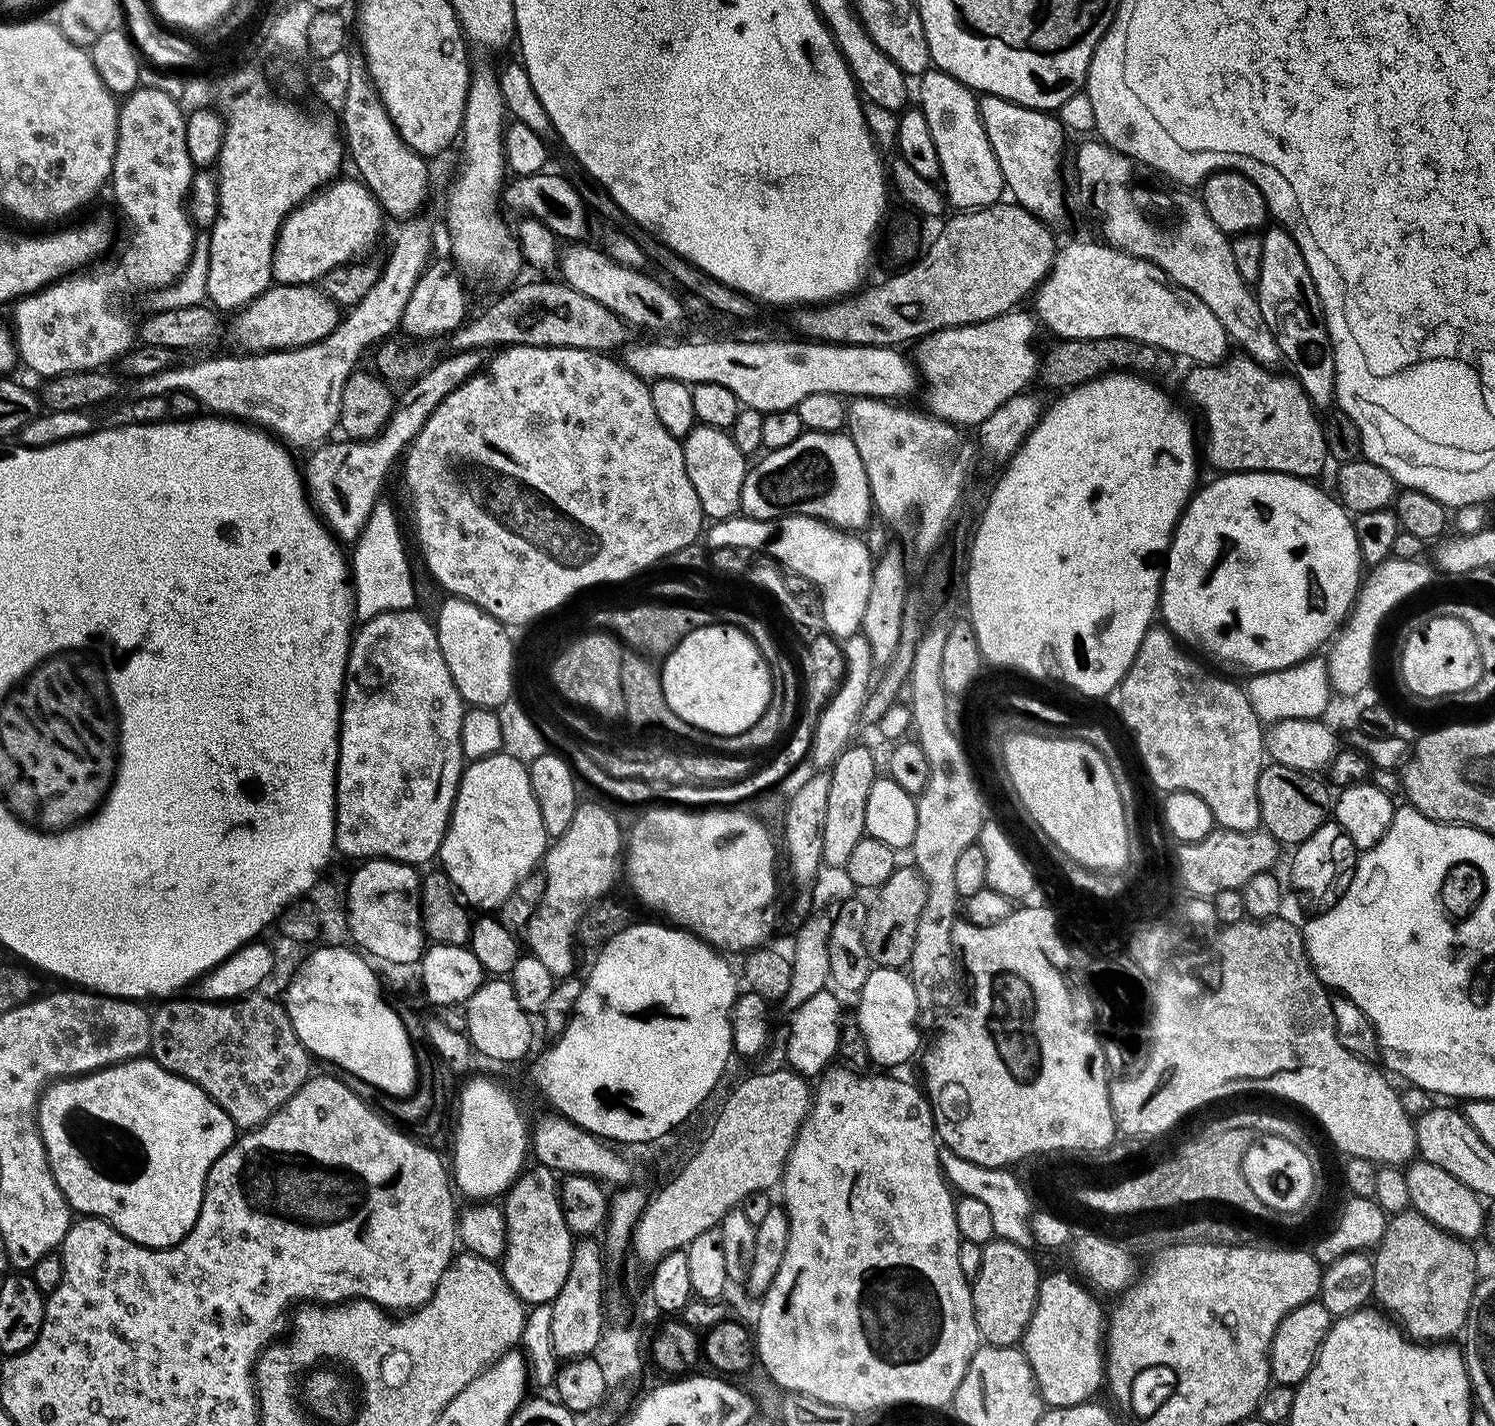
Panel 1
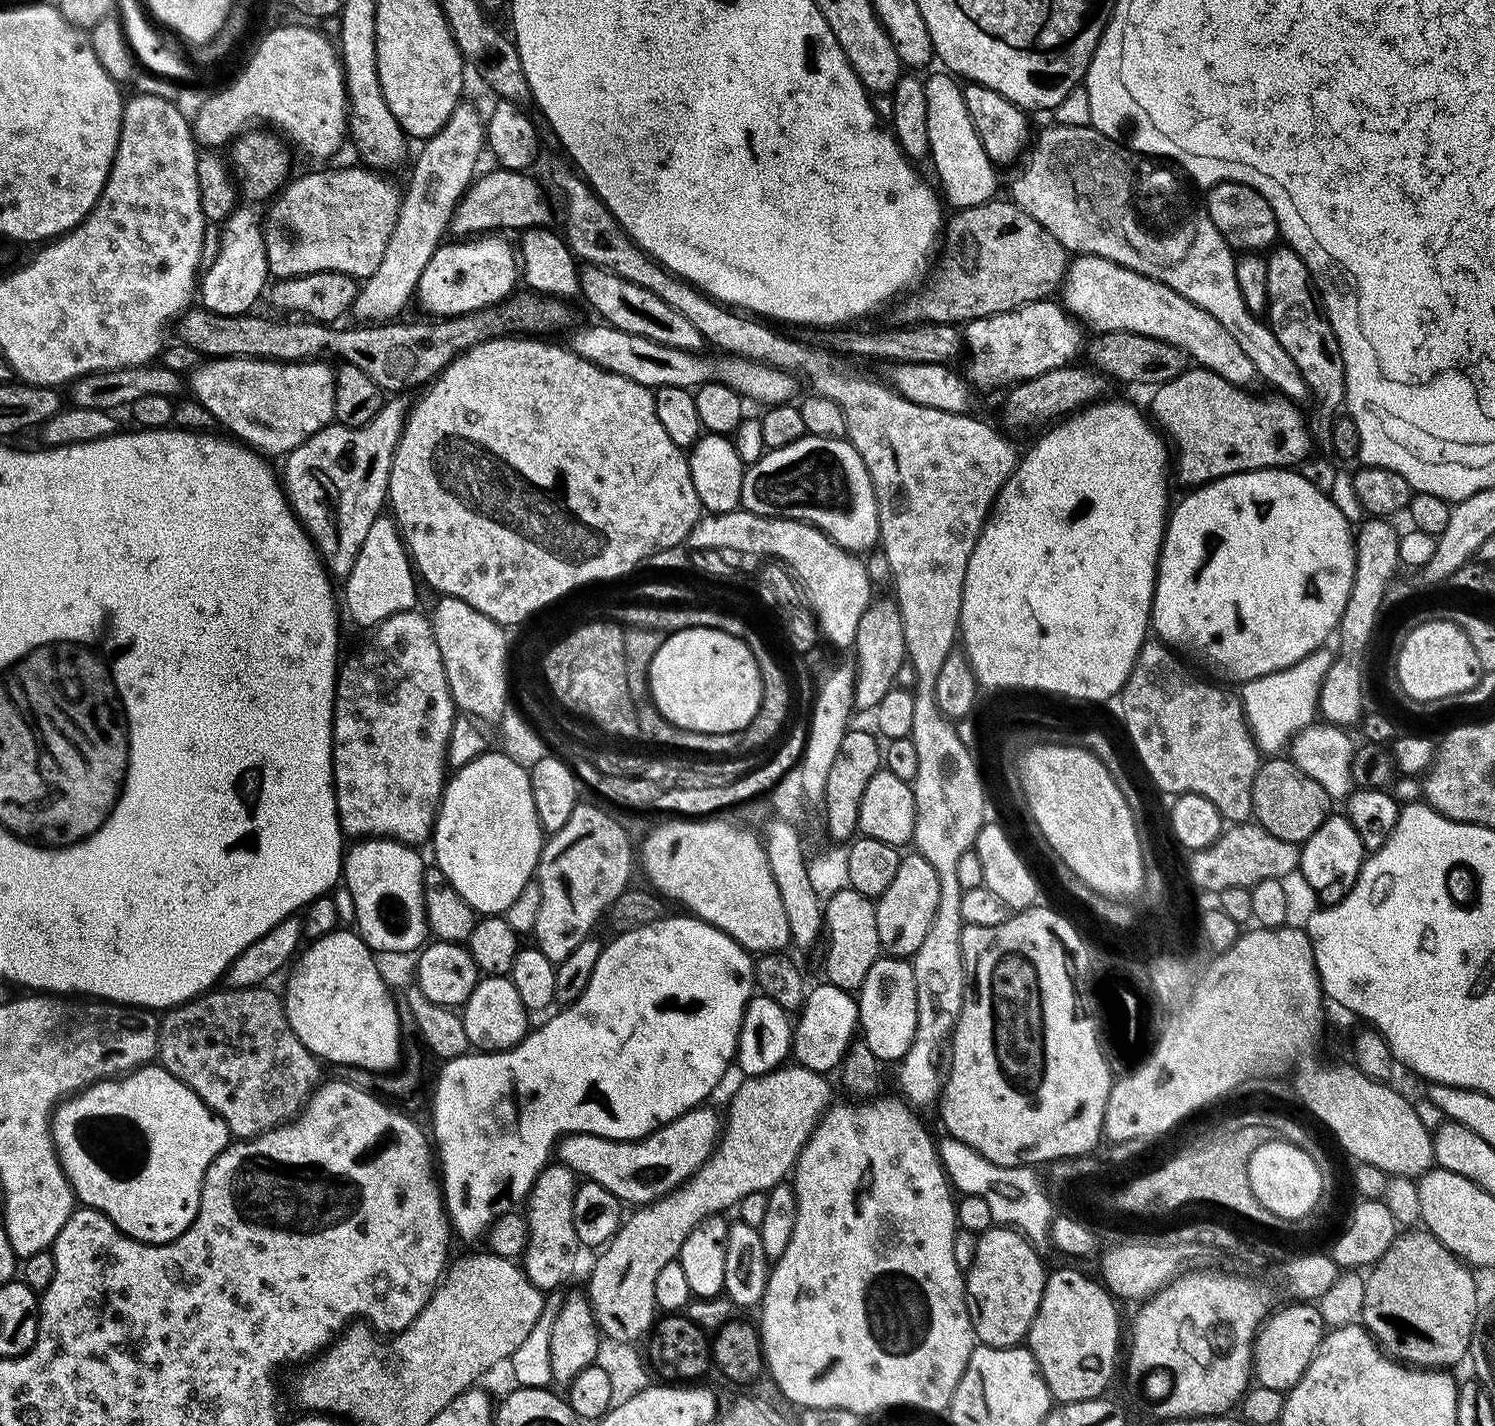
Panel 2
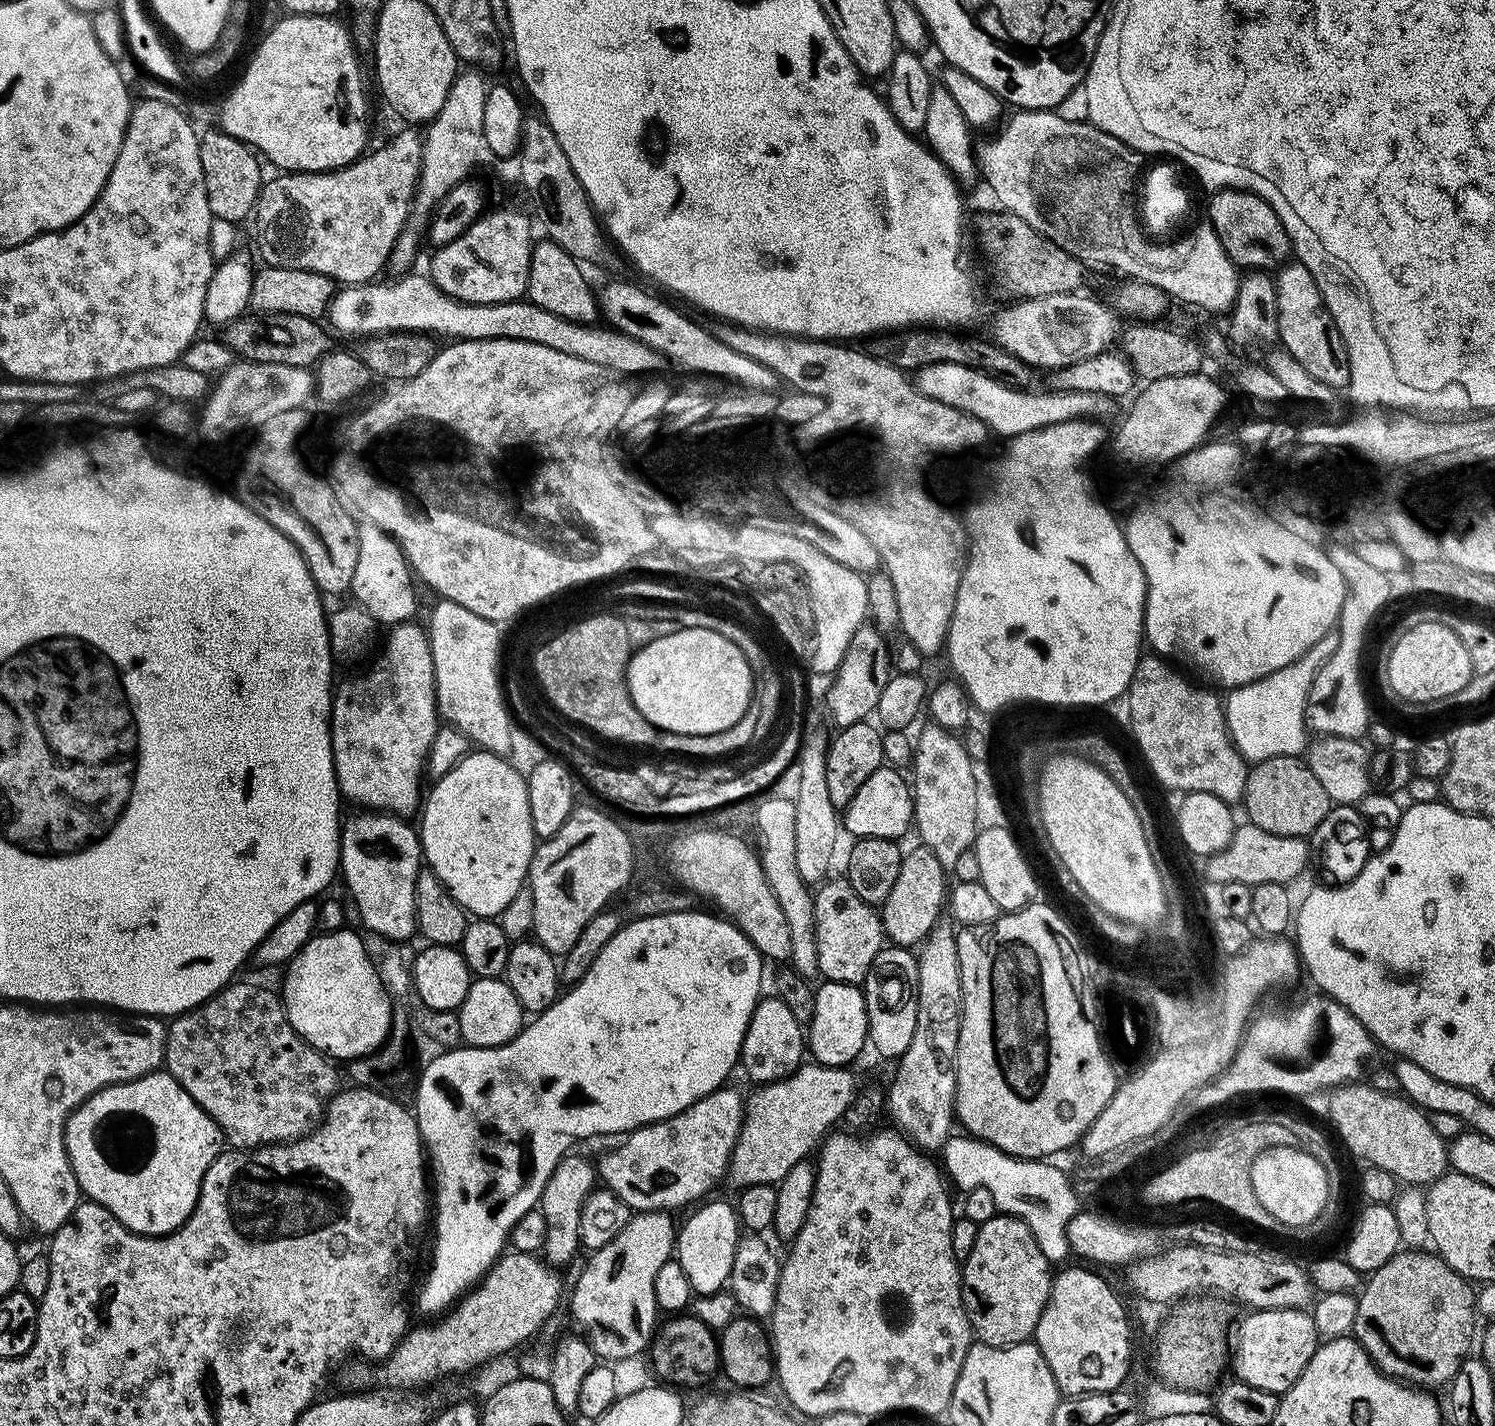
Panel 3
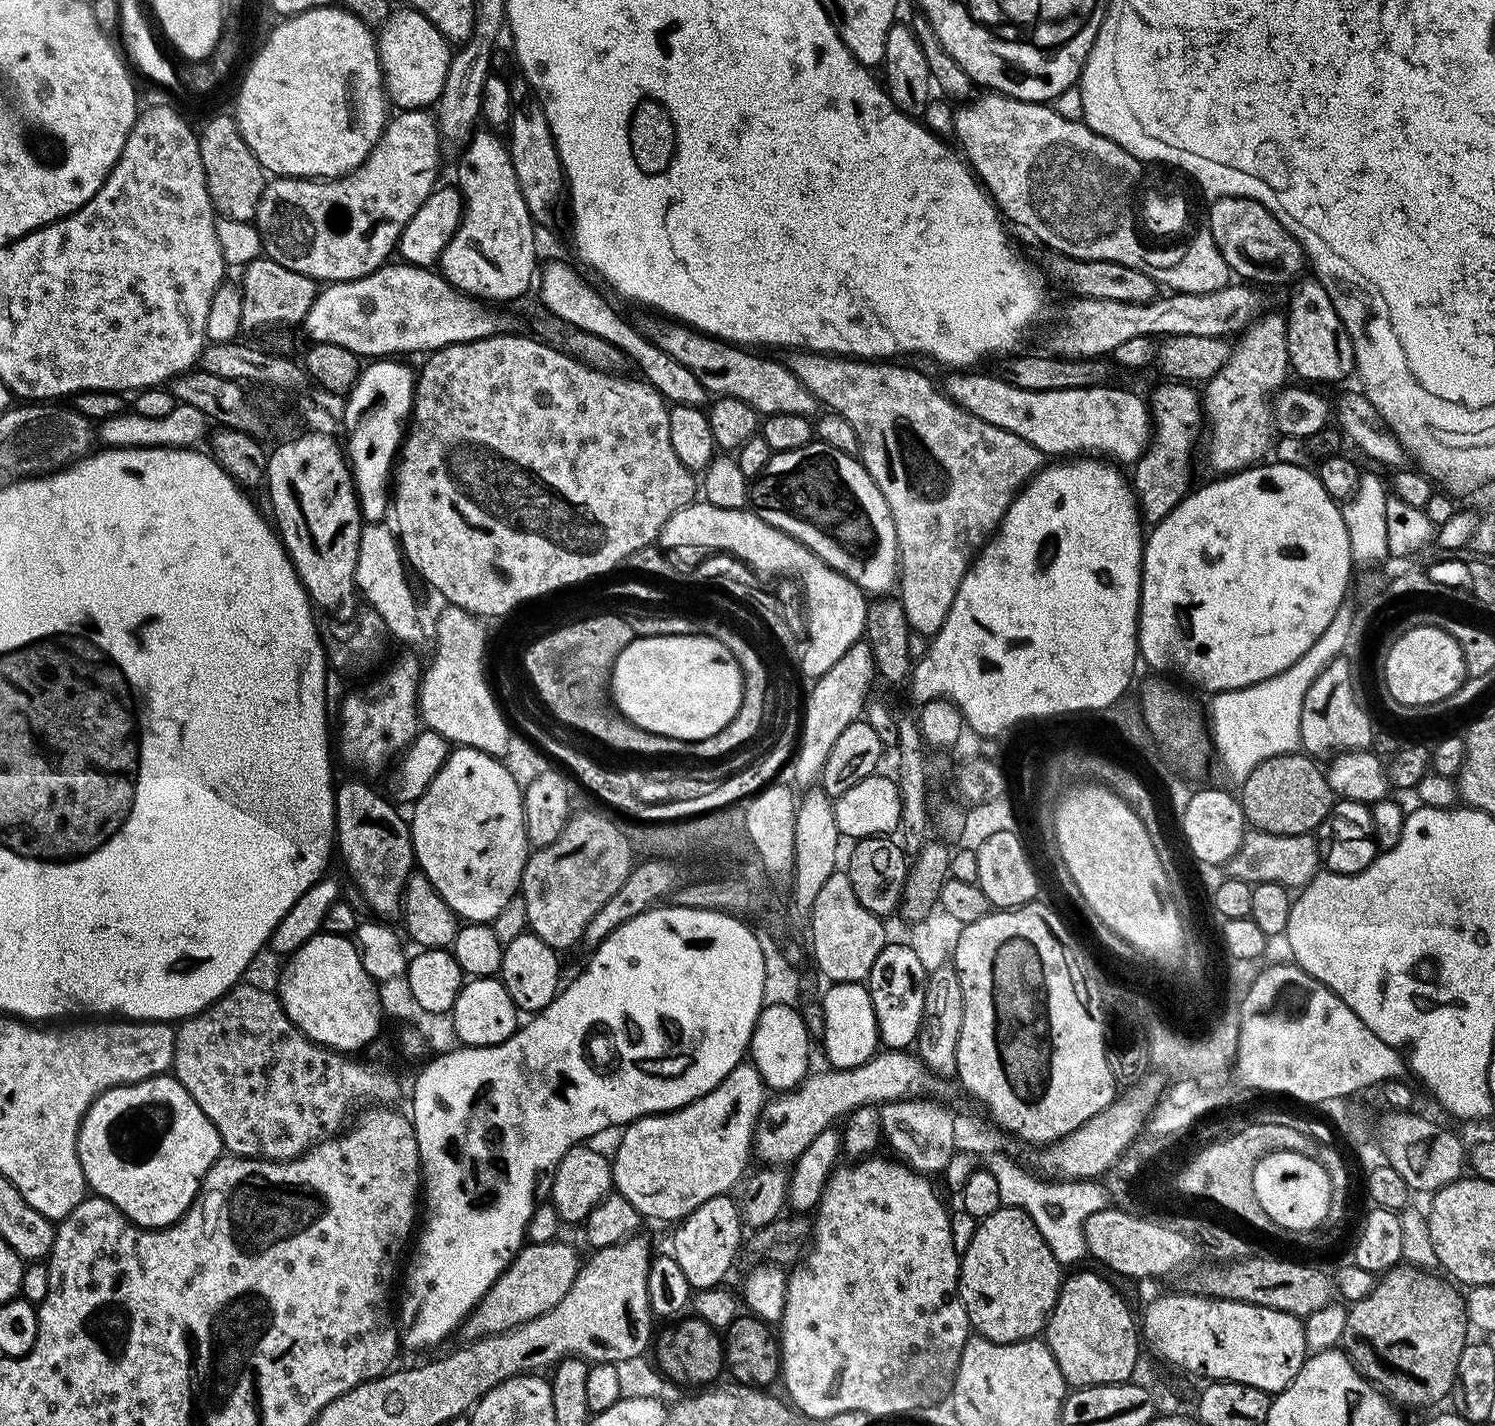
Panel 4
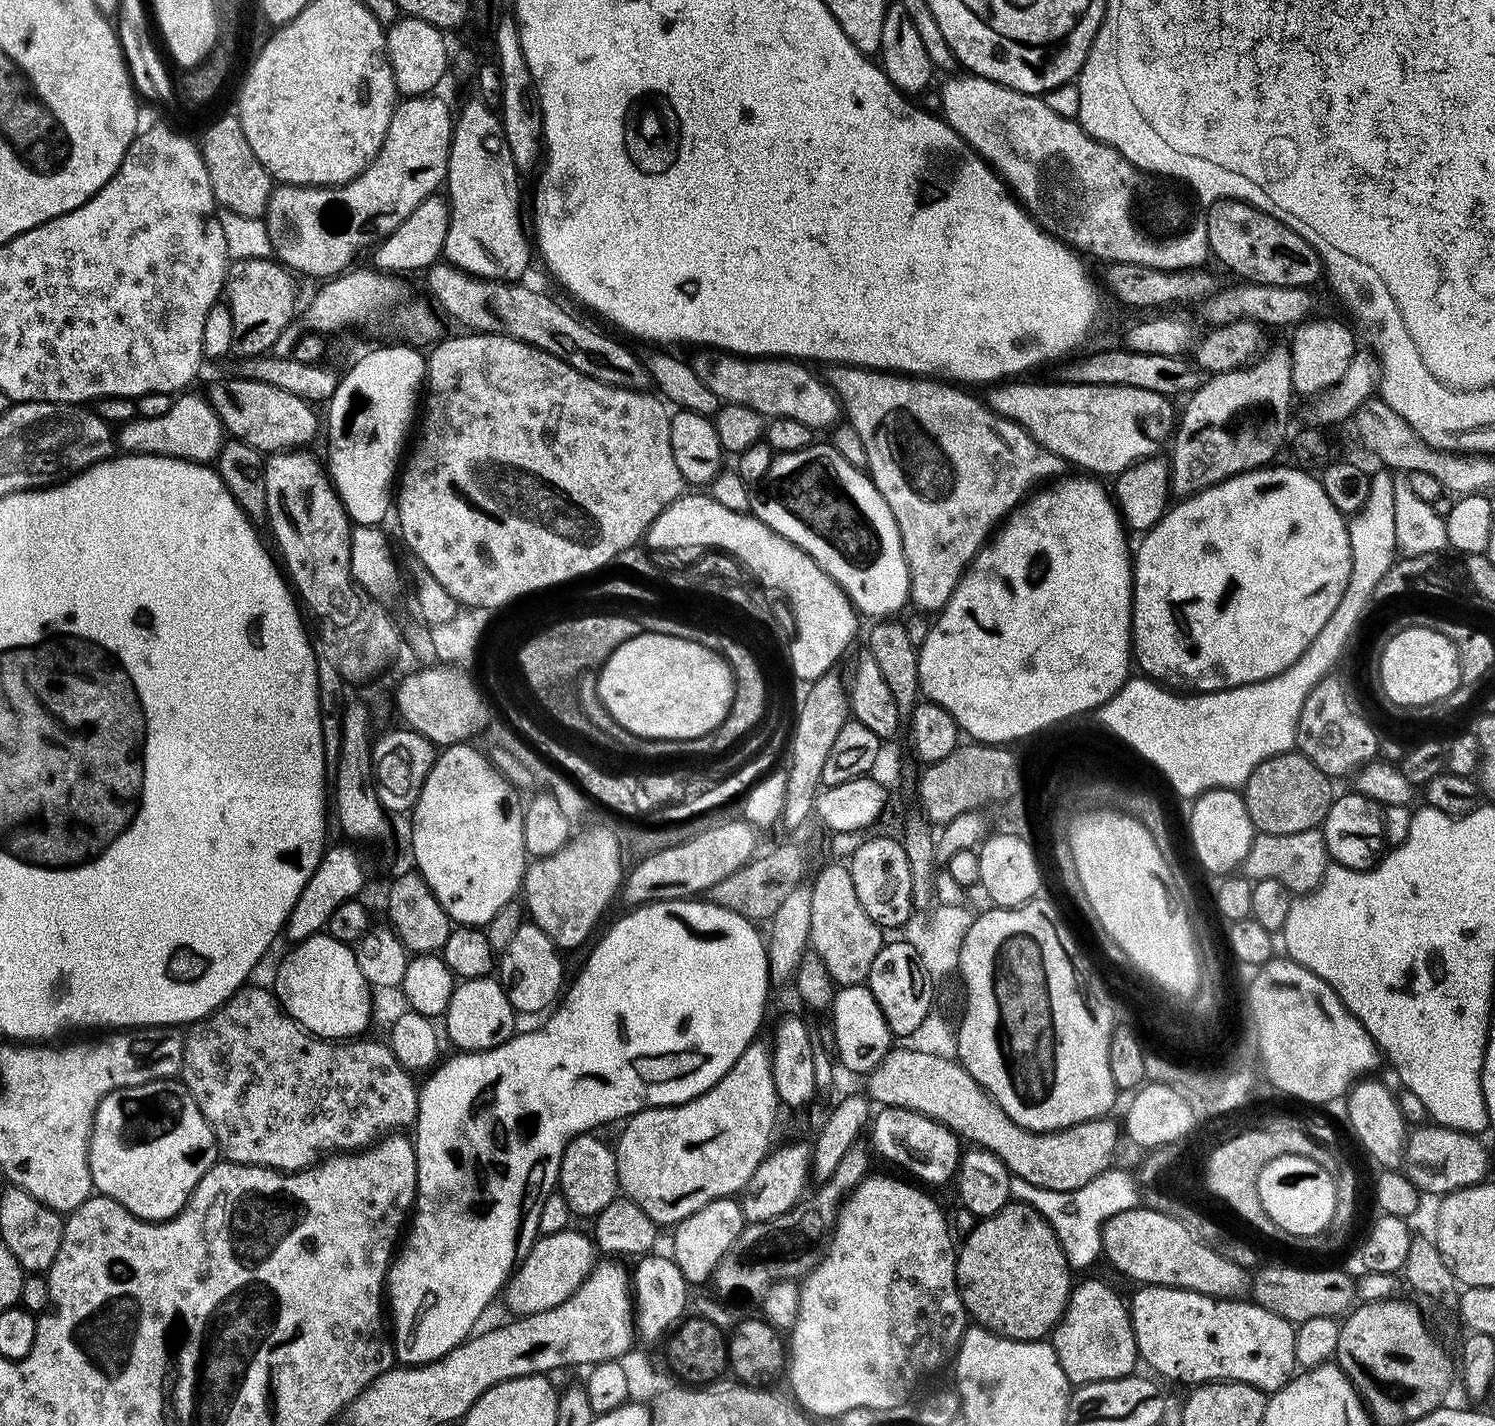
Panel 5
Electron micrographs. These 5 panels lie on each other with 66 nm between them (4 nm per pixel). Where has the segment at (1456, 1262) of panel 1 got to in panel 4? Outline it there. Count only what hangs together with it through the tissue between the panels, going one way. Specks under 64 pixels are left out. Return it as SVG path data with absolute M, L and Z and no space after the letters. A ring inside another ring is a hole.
M1401 1263L1383 1273L1377 1279L1374 1290L1348 1308L1343 1351L1352 1359L1352 1365L1397 1406L1405 1404L1408 1408L1424 1408L1439 1400L1447 1401L1456 1387L1458 1358L1465 1344L1469 1343L1470 1325L1461 1289L1455 1283L1444 1280L1439 1280L1431 1271Z

